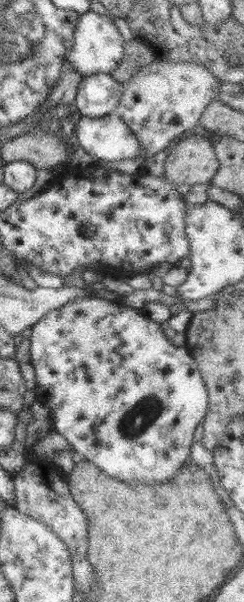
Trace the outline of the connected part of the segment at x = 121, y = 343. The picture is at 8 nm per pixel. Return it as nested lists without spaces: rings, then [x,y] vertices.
[[[94,294],[87,296],[77,296],[71,302],[49,311],[31,328],[30,339],[30,363],[34,367],[36,375],[35,393],[40,400],[49,407],[49,421],[53,429],[67,440],[69,448],[74,449],[76,456],[93,463],[101,469],[108,477],[126,483],[166,483],[169,482],[184,466],[186,462],[192,460],[191,446],[193,445],[193,433],[195,427],[203,422],[207,409],[209,409],[209,392],[205,387],[205,380],[199,372],[199,366],[195,358],[183,346],[175,346],[163,330],[159,323],[154,322],[143,309],[135,310],[126,306],[121,300],[111,301],[102,299]]]

